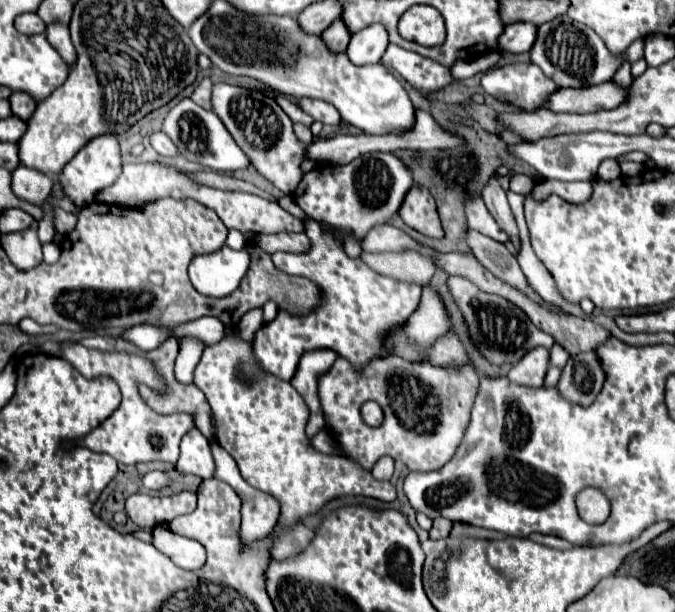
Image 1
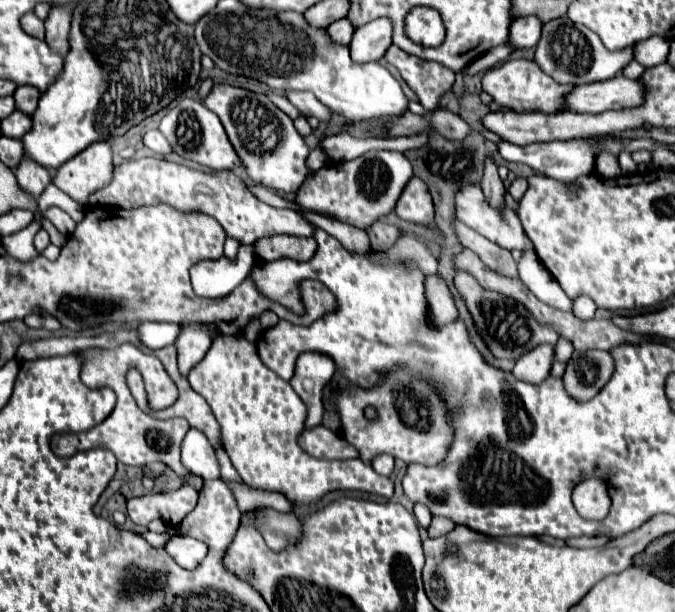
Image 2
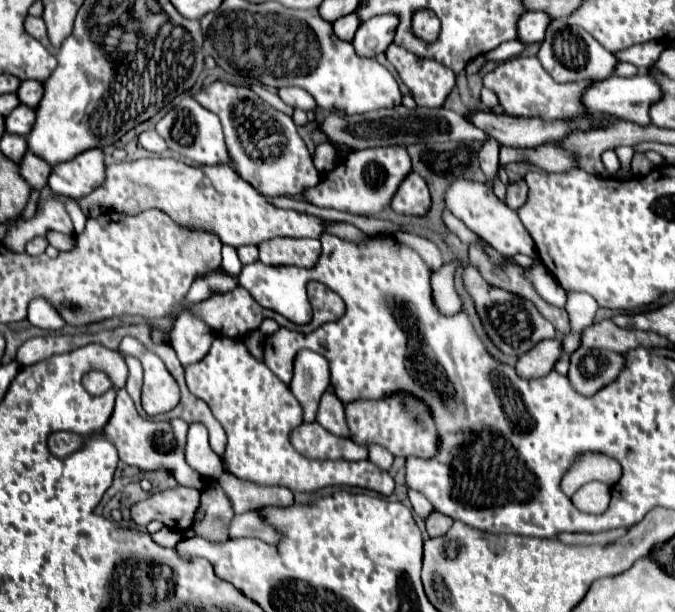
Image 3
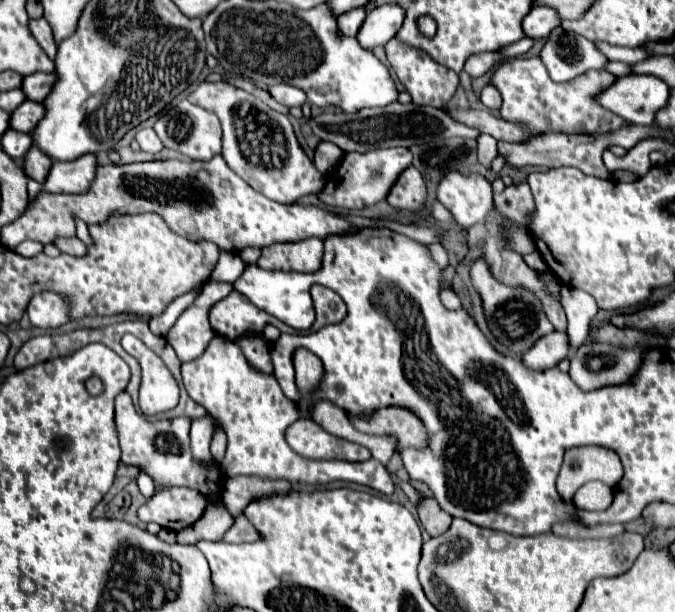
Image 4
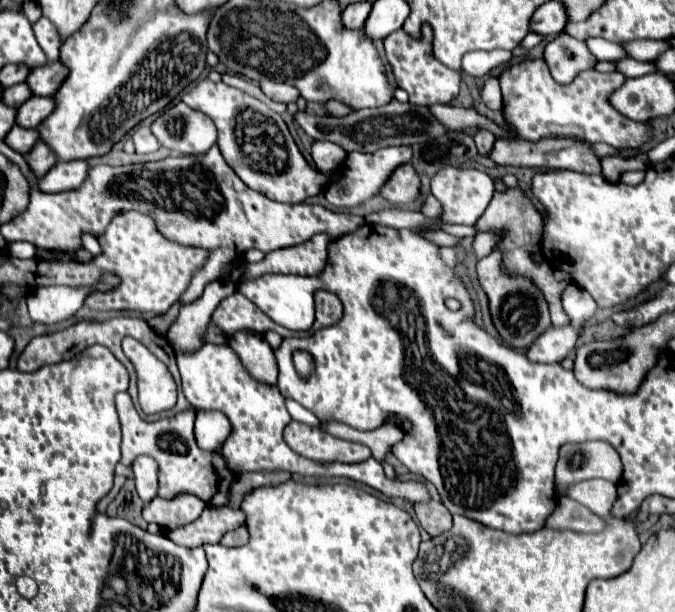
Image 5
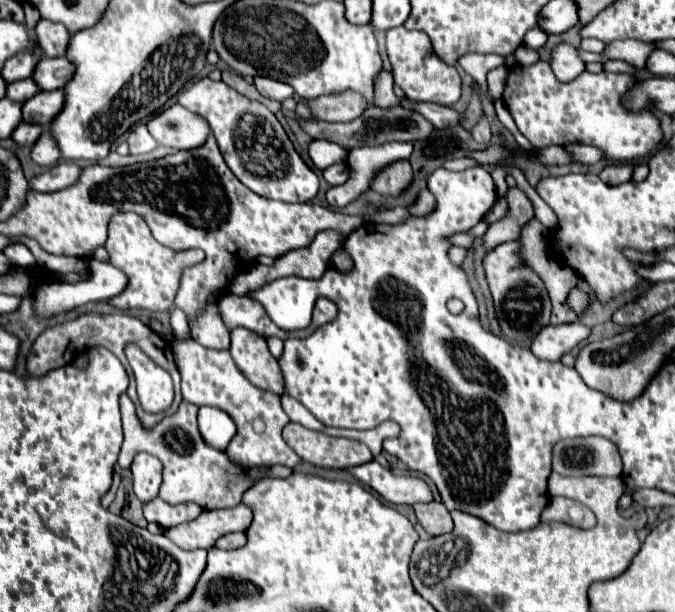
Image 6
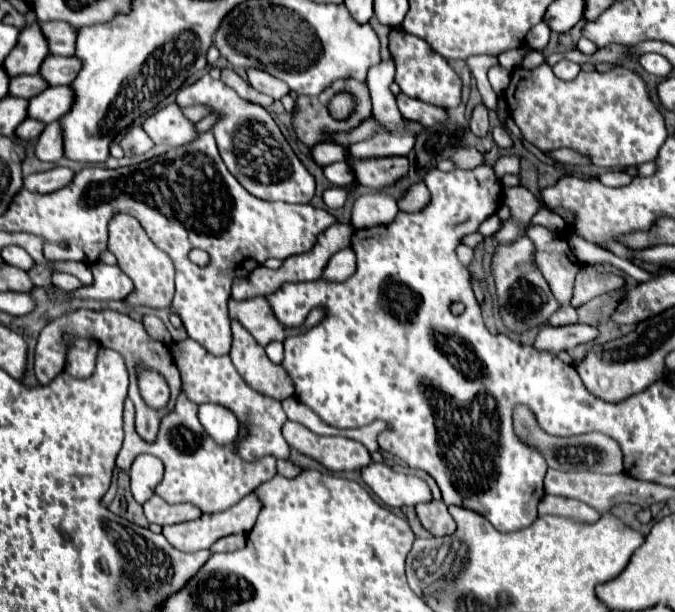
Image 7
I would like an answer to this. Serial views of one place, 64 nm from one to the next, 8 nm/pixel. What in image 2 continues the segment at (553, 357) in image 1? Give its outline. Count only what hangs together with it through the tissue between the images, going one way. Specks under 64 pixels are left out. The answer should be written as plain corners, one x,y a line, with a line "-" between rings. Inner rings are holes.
560,338
556,342
556,360
568,362
570,356
572,356
572,352
574,352
574,346
572,346
572,342
568,342
568,338

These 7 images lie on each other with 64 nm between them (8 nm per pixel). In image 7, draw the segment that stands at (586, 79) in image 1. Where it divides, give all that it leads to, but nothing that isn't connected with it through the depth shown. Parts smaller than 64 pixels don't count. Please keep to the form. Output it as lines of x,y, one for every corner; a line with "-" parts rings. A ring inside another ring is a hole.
562,60
562,62
558,62
552,70
554,70
554,74
556,74
558,78
562,78
562,80
574,80
574,78
578,76
578,72
580,72
580,66
574,64
574,62

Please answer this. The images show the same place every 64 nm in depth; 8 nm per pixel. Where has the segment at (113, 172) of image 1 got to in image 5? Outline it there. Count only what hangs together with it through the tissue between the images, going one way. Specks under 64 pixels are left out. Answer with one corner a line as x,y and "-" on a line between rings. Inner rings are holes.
84,160
74,162
56,162
52,170
48,170
38,180
38,190
42,192
64,192
64,190
76,190
82,180
88,176
88,164

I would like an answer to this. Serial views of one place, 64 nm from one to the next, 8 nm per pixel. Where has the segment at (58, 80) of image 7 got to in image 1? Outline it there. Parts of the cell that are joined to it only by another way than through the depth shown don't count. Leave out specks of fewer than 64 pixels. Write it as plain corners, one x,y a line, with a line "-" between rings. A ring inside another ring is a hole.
12,92
10,104
12,104
12,112
22,120
28,120
36,110
36,100
28,92

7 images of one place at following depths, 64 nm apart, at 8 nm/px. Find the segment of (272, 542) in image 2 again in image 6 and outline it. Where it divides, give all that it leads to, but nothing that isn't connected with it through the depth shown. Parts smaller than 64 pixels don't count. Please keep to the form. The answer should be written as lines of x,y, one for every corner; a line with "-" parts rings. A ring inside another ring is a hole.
232,532
232,534
222,536
222,538
216,542
216,548
234,550
234,548
242,548
244,544
246,544
246,534
244,534
244,532

